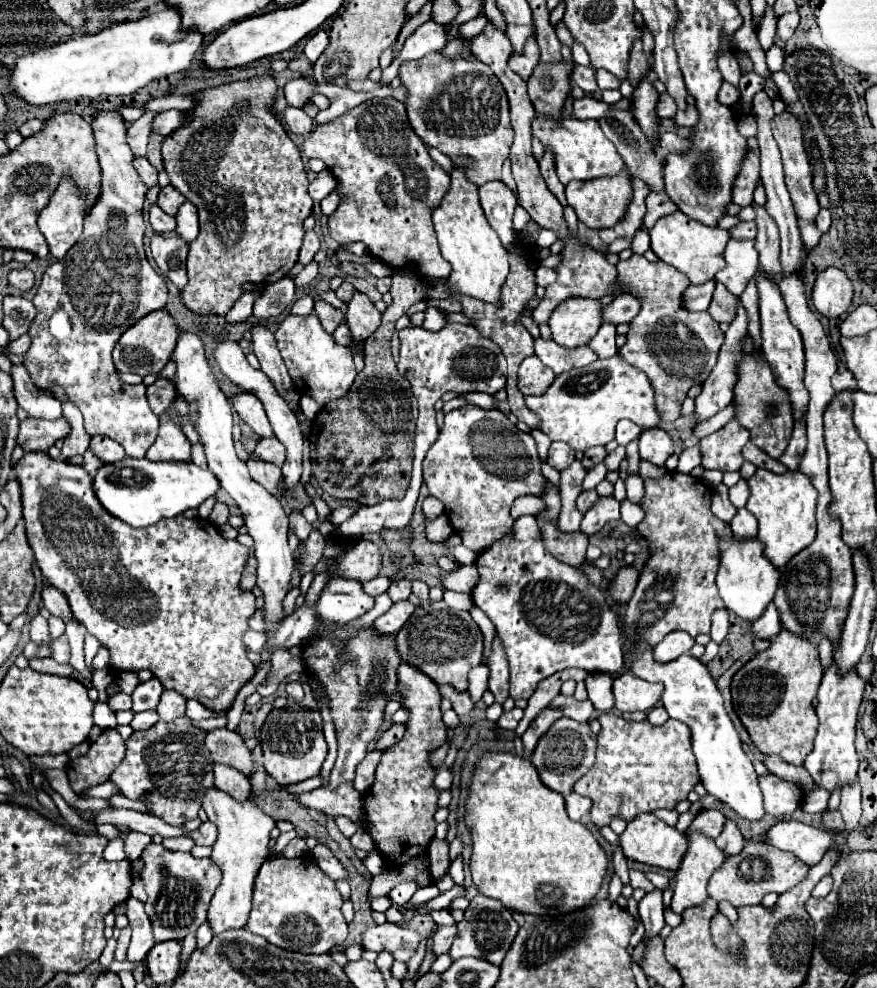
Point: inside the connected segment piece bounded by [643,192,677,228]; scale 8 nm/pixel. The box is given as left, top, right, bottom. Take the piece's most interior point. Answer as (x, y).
(658, 204)

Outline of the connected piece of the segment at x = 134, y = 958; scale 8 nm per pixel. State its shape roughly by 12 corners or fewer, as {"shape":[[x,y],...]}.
{"shape":[[129,898],[125,916],[133,930],[129,962],[141,962],[155,946],[143,902]]}

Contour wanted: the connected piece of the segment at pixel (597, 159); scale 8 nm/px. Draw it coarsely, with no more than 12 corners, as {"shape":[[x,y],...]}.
{"shape":[[535,116],[563,184],[625,168],[597,120]]}

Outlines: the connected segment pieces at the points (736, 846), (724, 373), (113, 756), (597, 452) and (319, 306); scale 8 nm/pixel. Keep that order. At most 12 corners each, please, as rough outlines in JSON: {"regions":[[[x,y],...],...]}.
{"regions":[[[727,820],[715,842],[727,856],[739,854],[745,838]],[[737,296],[737,314],[719,360],[695,398],[699,422],[733,400],[747,312]],[[115,728],[65,768],[73,792],[107,782],[125,756]],[[603,446],[585,450],[581,464],[589,472],[607,456]],[[323,300],[315,302],[315,314],[323,328],[333,334],[345,322],[343,310]]]}

